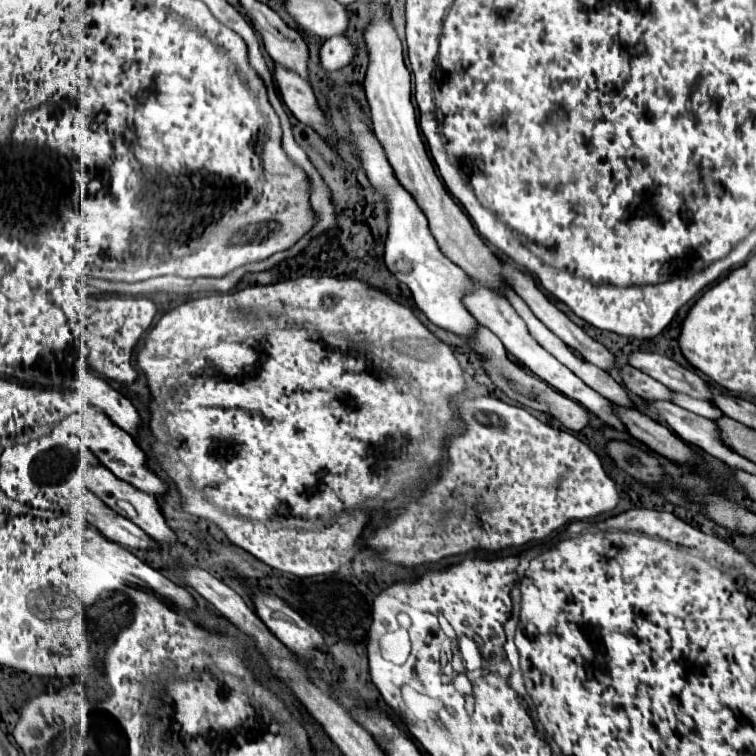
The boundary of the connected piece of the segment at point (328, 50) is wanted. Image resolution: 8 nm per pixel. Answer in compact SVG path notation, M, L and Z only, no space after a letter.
M342 35L326 39L320 49L320 65L324 71L336 71L352 63L354 57L356 57L356 45Z

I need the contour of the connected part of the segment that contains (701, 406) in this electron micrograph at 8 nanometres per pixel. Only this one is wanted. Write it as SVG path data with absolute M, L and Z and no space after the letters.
M672 391L672 397L670 397L670 403L678 405L678 407L684 407L686 411L692 411L700 417L706 417L706 419L720 419L720 409L706 401L706 399L694 399L694 397L688 397L688 395L680 395L676 391Z

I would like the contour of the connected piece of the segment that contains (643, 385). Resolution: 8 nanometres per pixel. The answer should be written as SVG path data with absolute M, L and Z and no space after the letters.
M622 365L618 367L618 377L620 377L620 383L632 393L632 395L638 395L642 399L662 399L662 401L668 401L668 387L664 387L662 383L654 381L652 377L644 375L642 371L630 367L630 365Z

